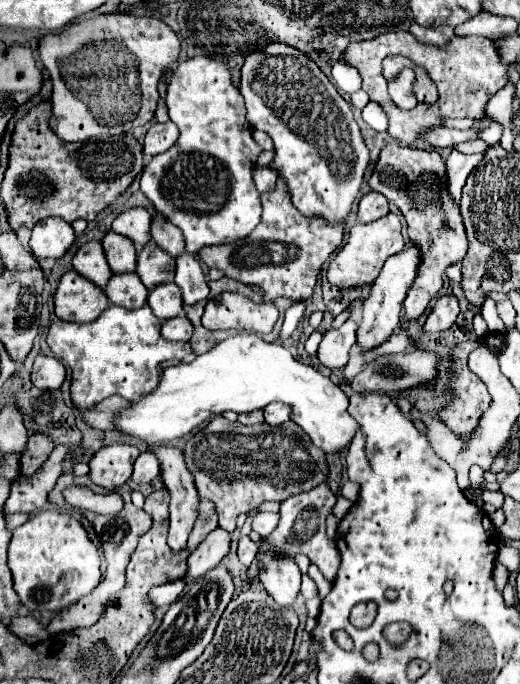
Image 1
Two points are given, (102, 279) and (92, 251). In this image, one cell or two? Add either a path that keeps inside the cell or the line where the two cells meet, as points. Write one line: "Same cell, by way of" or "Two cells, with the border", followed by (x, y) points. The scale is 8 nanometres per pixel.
Same cell, by way of (102, 270)

